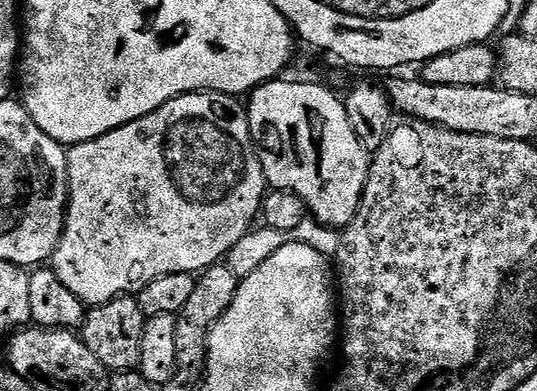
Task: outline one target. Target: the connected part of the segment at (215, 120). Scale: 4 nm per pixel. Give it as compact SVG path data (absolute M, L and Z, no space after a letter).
M179 95L176 99L166 101L166 105L162 105L154 113L138 121L130 121L97 139L77 143L68 151L68 206L64 216L64 232L60 244L56 246L56 254L50 260L50 266L55 271L58 281L62 281L62 285L66 285L66 289L70 289L70 293L74 293L74 297L78 297L89 308L109 303L111 299L135 296L158 277L166 277L170 273L191 275L221 262L228 251L234 249L238 241L242 241L244 234L253 230L264 206L265 194L264 170L260 164L256 144L252 142L245 104L239 98L230 95Z

